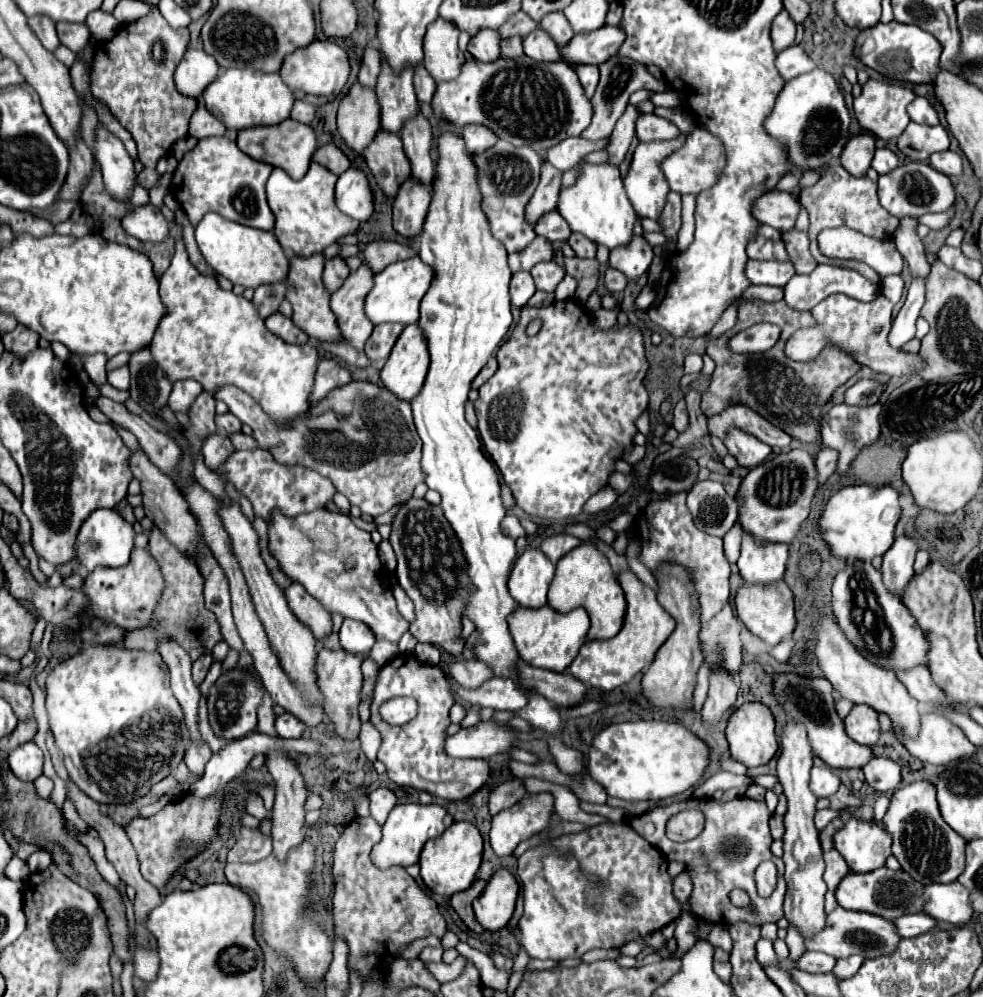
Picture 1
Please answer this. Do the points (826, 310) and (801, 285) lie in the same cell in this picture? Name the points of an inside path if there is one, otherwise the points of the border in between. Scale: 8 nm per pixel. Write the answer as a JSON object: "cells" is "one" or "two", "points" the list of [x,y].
{"cells":"two","points":[[810,311],[814,306],[822,302],[824,298],[835,293],[846,294],[850,298],[865,303],[873,302],[881,293]]}

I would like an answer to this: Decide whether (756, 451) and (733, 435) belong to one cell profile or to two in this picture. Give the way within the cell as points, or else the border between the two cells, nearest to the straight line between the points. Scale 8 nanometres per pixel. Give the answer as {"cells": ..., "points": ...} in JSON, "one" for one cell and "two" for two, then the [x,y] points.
{"cells":"one","points":[[745,444]]}

